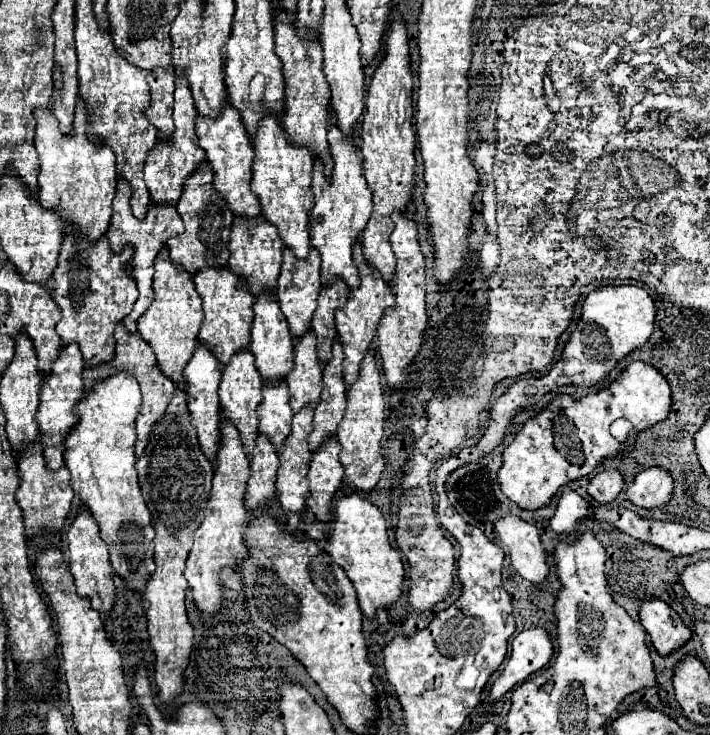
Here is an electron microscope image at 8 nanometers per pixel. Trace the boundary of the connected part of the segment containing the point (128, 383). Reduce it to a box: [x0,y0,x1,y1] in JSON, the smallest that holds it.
[64,372,156,594]

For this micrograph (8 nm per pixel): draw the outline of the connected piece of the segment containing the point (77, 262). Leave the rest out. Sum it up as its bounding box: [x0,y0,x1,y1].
[54,230,138,368]

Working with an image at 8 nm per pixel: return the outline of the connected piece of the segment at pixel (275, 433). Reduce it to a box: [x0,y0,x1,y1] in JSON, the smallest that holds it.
[258,382,292,450]

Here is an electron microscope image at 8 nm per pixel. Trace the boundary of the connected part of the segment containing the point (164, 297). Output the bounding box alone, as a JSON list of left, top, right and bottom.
[138,248,204,390]

